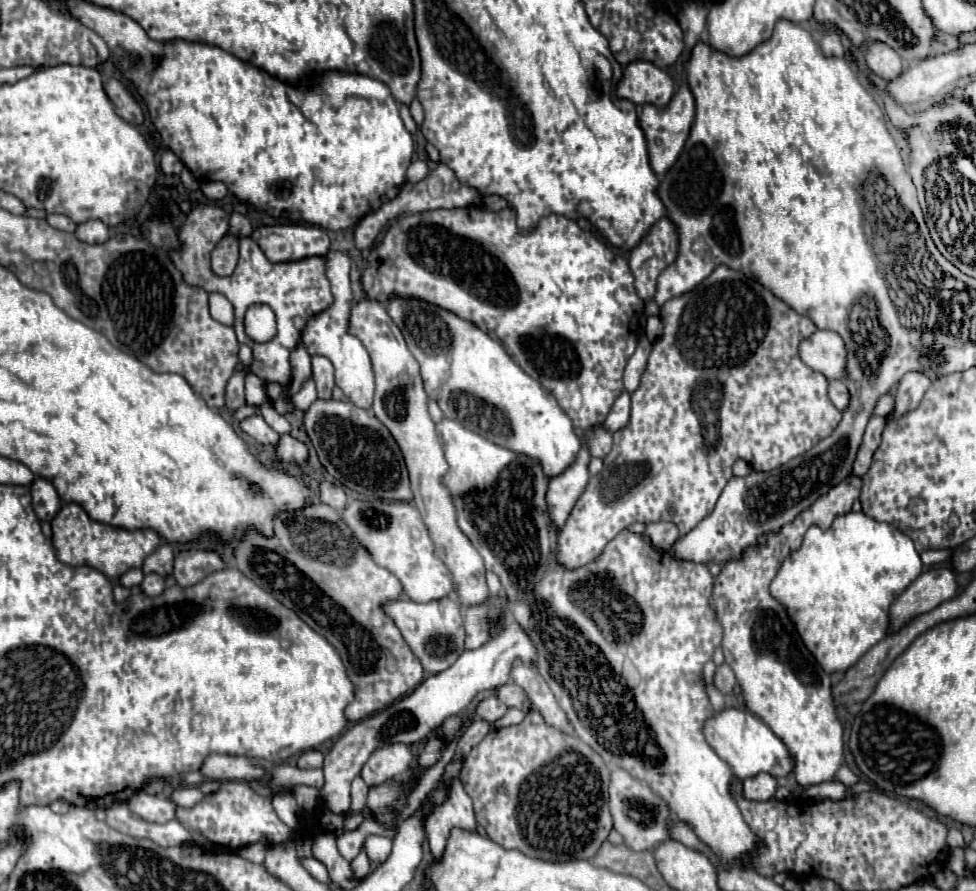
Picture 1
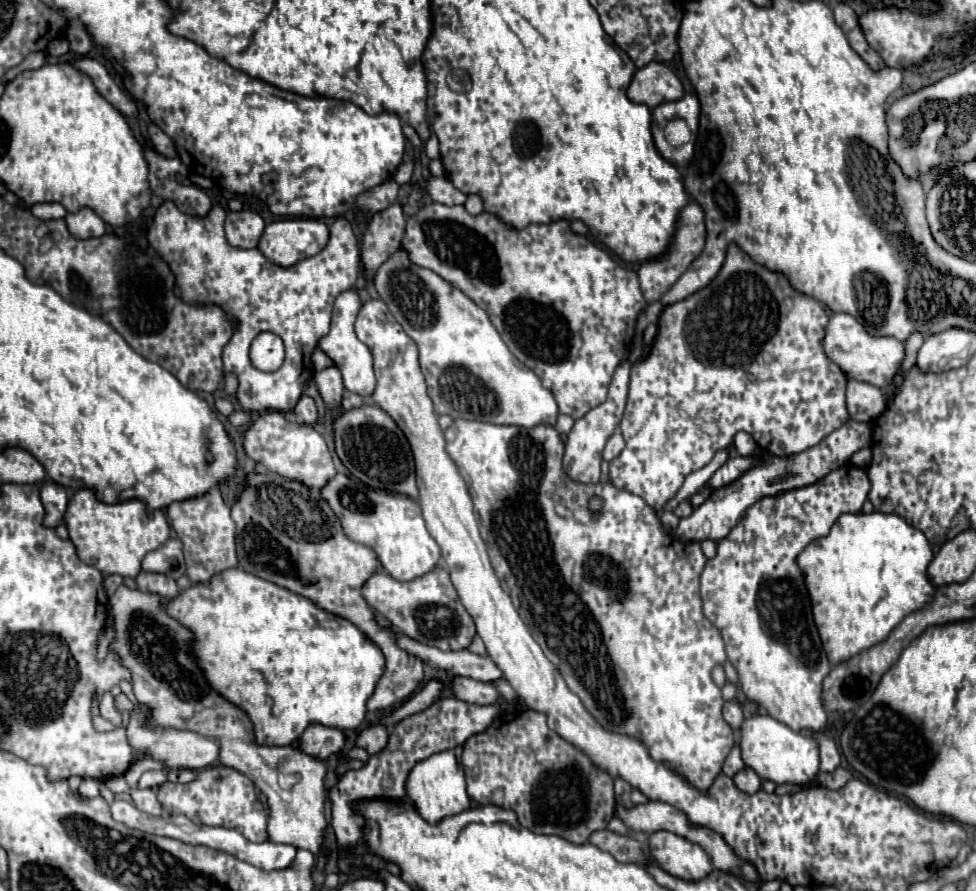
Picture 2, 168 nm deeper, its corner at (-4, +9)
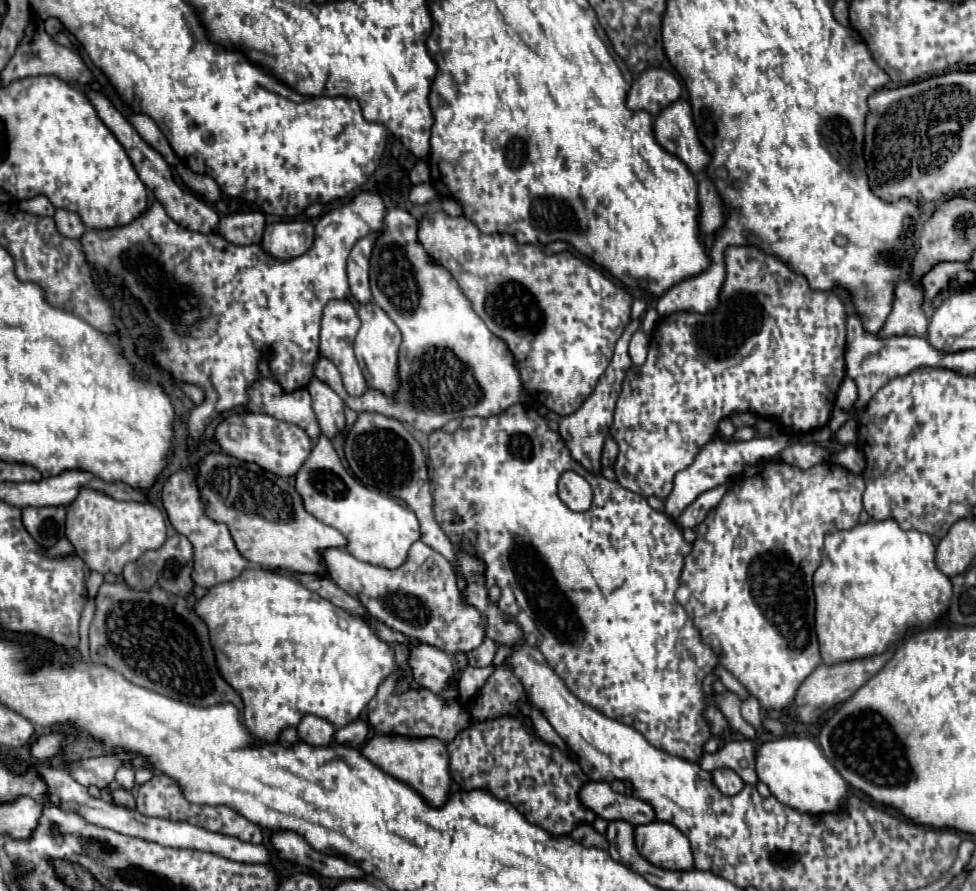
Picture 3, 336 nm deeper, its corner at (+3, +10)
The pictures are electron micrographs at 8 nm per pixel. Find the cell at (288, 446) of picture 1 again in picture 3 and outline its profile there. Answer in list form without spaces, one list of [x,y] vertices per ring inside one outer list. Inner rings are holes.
[[[249,411],[235,413],[223,419],[215,429],[215,441],[227,455],[237,457],[241,461],[257,463],[261,469],[279,477],[293,477],[297,469],[305,463],[305,457],[309,457],[309,449],[313,447],[307,433],[297,425],[289,425],[275,417],[257,415]]]

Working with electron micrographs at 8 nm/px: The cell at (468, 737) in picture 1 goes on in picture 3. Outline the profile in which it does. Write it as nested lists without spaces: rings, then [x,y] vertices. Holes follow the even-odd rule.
[[[373,735],[363,747],[363,755],[369,757],[375,765],[385,769],[385,773],[405,781],[409,787],[417,789],[429,805],[441,805],[449,797],[449,757],[445,743],[435,737],[401,737],[401,735]]]

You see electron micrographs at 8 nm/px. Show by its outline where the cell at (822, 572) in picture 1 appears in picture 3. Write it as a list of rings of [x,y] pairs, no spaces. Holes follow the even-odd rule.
[[[895,521],[859,523],[851,531],[837,531],[825,539],[823,561],[813,577],[815,591],[815,629],[825,665],[885,653],[909,631],[937,625],[953,597],[951,579],[935,565],[935,543],[927,533],[903,531]]]

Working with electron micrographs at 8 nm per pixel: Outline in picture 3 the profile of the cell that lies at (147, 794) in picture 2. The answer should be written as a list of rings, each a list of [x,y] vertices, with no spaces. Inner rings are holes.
[[[115,789],[115,791],[111,791],[111,797],[113,797],[115,805],[123,805],[127,809],[135,809],[135,797],[127,789]]]

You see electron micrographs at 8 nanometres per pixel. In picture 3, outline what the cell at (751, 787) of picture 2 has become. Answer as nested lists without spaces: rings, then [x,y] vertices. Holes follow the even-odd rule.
[[[715,769],[711,773],[711,779],[713,779],[713,785],[723,793],[723,795],[737,795],[745,783],[741,781],[741,777],[731,771],[731,769]]]

